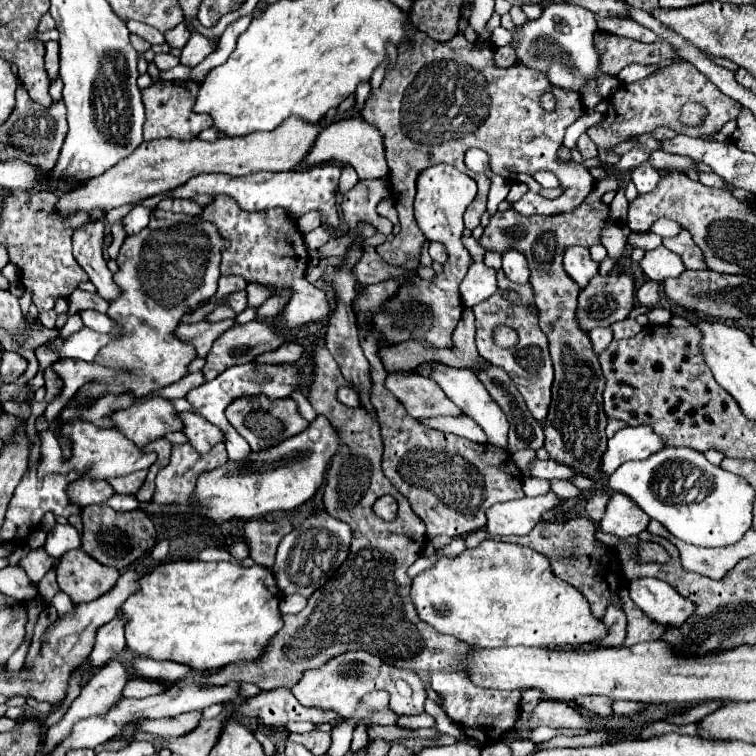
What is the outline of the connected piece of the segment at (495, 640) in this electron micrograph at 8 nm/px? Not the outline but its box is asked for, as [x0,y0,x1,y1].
[411,540,609,648]

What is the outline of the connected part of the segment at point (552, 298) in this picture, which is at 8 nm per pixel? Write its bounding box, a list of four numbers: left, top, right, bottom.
[479,172,617,480]

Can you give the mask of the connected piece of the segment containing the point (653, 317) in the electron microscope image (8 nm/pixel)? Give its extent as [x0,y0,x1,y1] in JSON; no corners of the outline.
[647,308,671,326]

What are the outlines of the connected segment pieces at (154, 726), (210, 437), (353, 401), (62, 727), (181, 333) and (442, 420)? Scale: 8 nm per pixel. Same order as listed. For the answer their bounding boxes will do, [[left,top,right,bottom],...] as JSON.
[[139,710,201,736],[183,412,225,454],[337,388,359,408],[43,658,129,752],[175,318,235,358],[419,414,487,444]]

